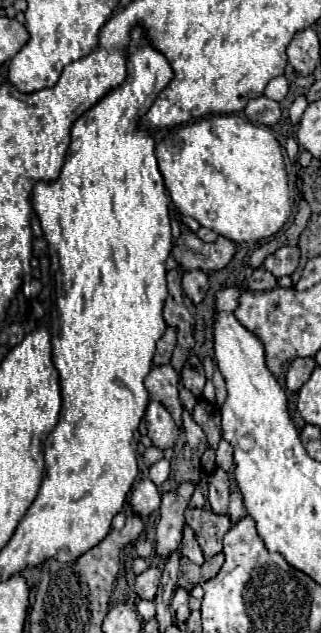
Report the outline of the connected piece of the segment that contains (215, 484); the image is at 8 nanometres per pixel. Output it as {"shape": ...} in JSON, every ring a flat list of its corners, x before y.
{"shape":[[215,469,209,477,209,493,207,493,207,501,209,507,215,513,227,513,227,505,229,505,229,495,231,495,231,483,229,477,223,469]]}

